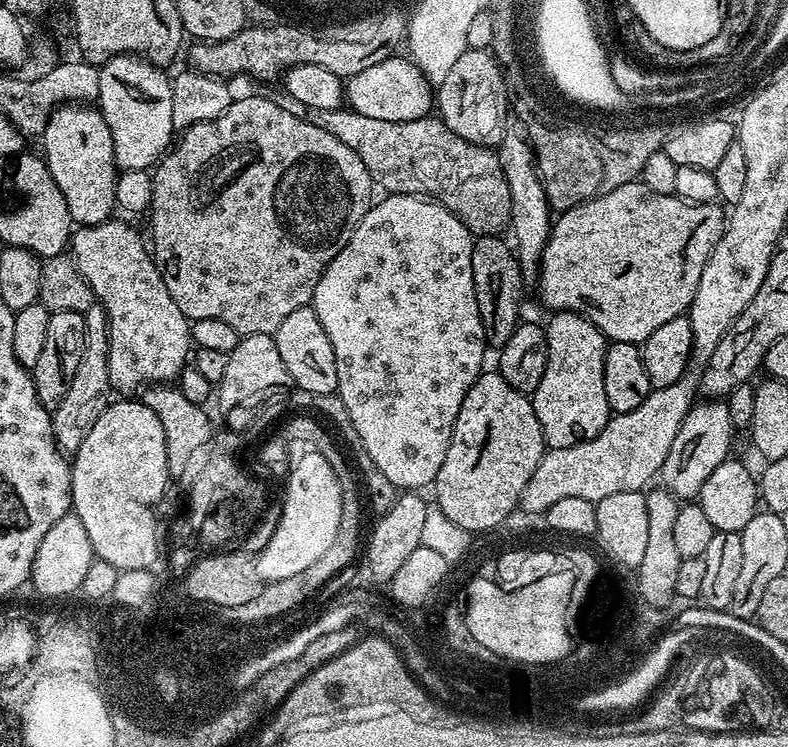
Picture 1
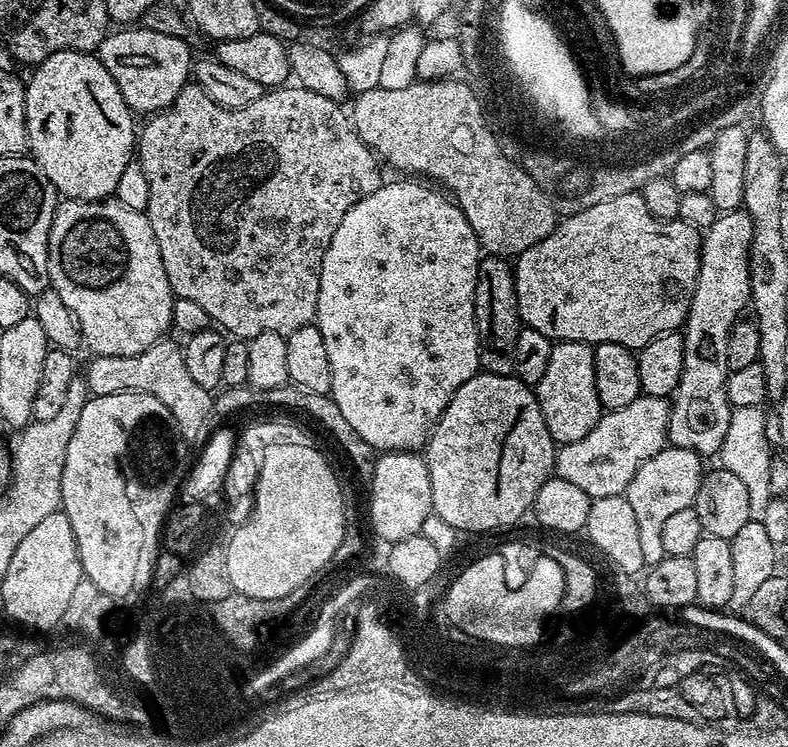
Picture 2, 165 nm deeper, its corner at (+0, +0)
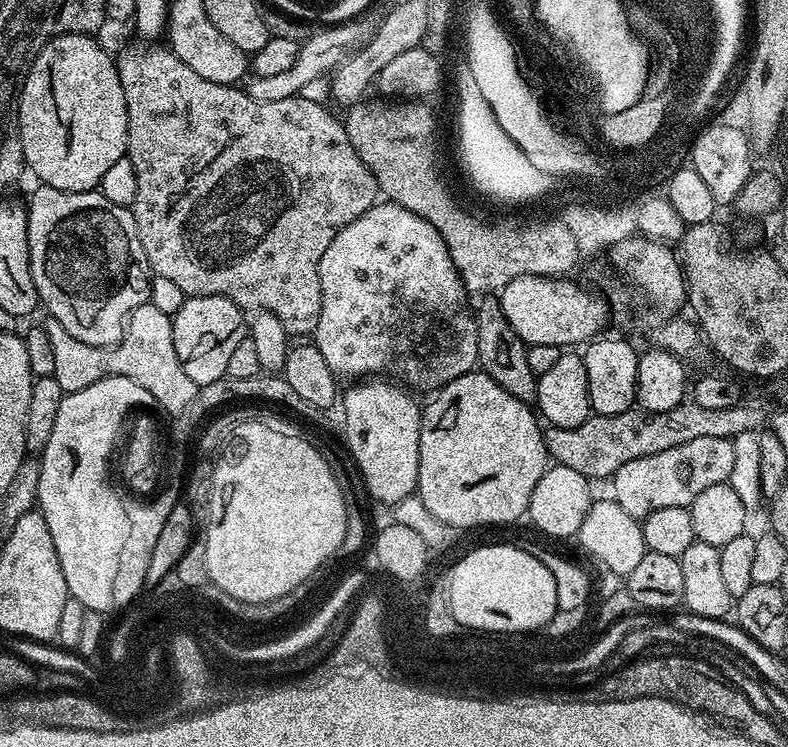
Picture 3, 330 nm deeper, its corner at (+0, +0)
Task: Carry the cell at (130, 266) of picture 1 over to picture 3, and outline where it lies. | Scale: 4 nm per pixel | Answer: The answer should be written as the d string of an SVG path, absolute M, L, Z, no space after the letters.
M40 186L37 189L37 192L32 196L32 201L27 201L26 207L28 209L30 274L34 278L36 293L40 295L40 304L43 307L48 307L49 313L47 315L51 319L57 320L62 326L66 326L66 331L74 334L74 338L78 338L78 342L86 342L90 346L98 346L99 348L112 348L123 338L124 329L132 312L138 310L138 306L148 303L148 295L152 285L153 273L148 267L146 250L142 250L142 242L138 242L138 226L132 217L132 209L123 208L114 202L110 202L110 198L106 198L98 190L91 192L67 192L66 190L58 190L57 188L47 186Z

